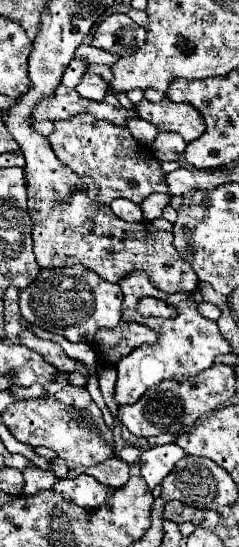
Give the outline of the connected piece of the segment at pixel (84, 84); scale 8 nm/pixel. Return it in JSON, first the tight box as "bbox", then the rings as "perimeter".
{"bbox":[75,72,107,102],"perimeter":[[[89,72],[83,76],[81,84],[79,84],[75,90],[77,90],[83,98],[95,100],[95,102],[105,100],[105,96],[107,96],[107,84],[105,84],[105,80],[103,80],[101,76],[95,76],[95,74],[89,74]]]}

